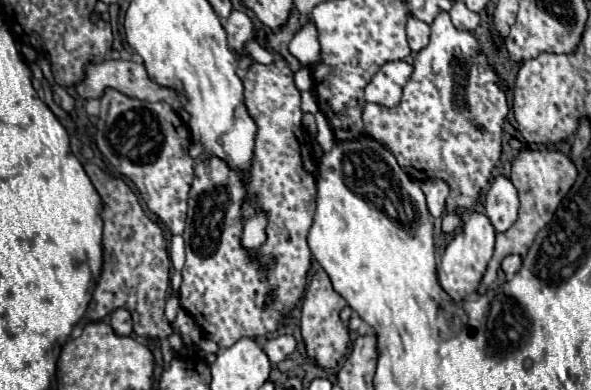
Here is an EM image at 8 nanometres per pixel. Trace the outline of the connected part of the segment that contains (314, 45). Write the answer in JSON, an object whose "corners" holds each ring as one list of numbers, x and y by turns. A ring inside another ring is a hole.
{"corners":[[313,24,303,26,291,40,289,52,303,64,311,66,315,60,319,60,319,42,317,42,317,32]]}

